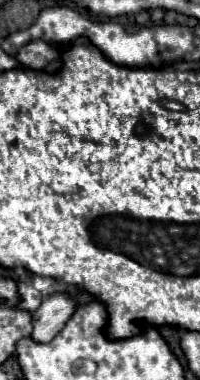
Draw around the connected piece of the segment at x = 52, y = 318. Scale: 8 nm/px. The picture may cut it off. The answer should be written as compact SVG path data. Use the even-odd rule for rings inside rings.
M51 293L41 303L37 317L33 319L33 341L49 343L61 331L61 327L65 327L69 315L75 311L75 305L77 301L67 293Z

